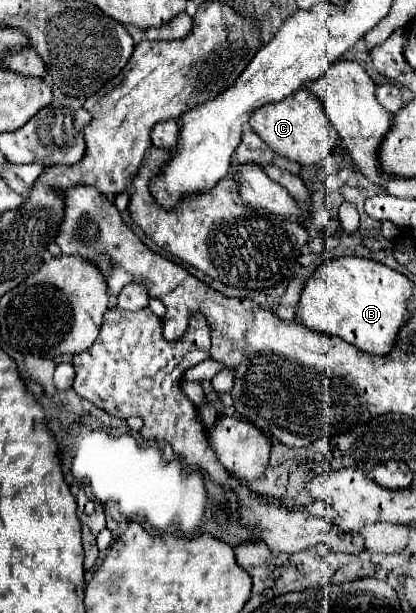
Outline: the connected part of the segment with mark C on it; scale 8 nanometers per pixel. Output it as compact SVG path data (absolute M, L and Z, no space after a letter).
M300 88L276 104L258 108L250 116L250 126L276 154L302 166L322 162L338 142L338 132L334 130L330 118L326 118L326 106L322 106L322 100L308 88Z

